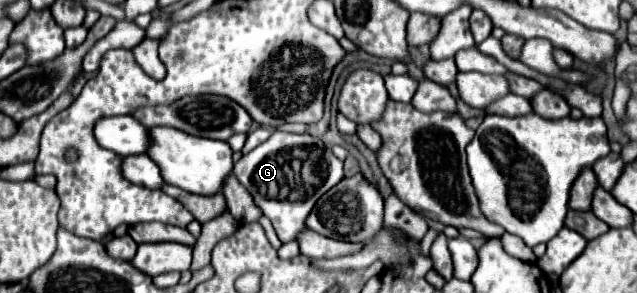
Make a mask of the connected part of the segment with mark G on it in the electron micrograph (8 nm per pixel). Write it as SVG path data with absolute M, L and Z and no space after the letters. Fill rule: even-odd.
M274 130L266 142L262 142L252 152L244 154L234 164L234 176L252 194L254 202L260 206L264 216L272 220L278 238L282 242L290 242L304 228L306 216L314 208L316 200L344 178L344 162L338 160L320 138L314 138L310 134L290 134ZM292 156L302 156L300 178L296 178L296 174L292 172ZM298 182L302 182L304 190L296 188Z

